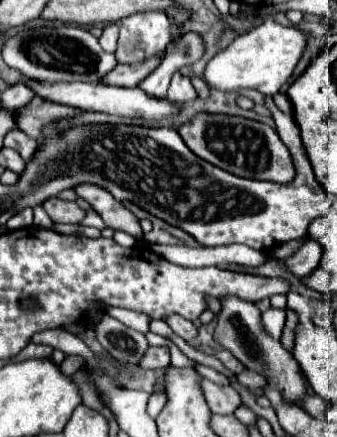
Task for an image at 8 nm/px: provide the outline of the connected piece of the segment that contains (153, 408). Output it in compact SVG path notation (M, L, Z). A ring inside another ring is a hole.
M164 392L152 394L150 400L148 400L148 414L150 414L152 418L156 418L156 416L160 414L160 410L164 408L164 404L166 404L166 394L164 394Z

